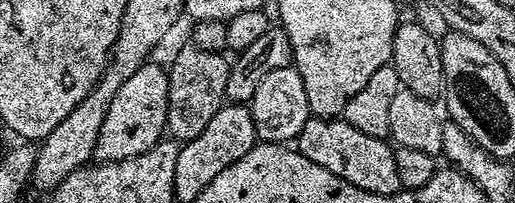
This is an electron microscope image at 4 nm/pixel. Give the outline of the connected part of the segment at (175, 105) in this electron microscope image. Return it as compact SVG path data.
M185 44L176 54L168 72L168 124L167 133L177 143L194 140L206 129L206 123L226 102L226 76L230 65L223 53L203 50L191 44Z

